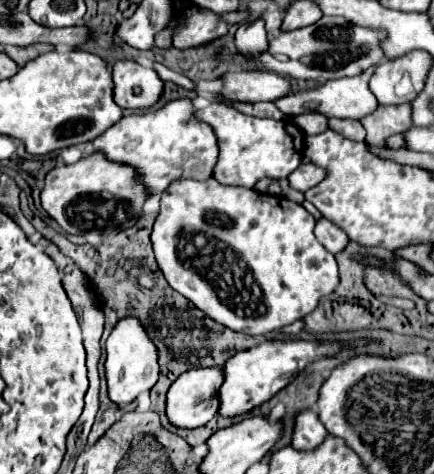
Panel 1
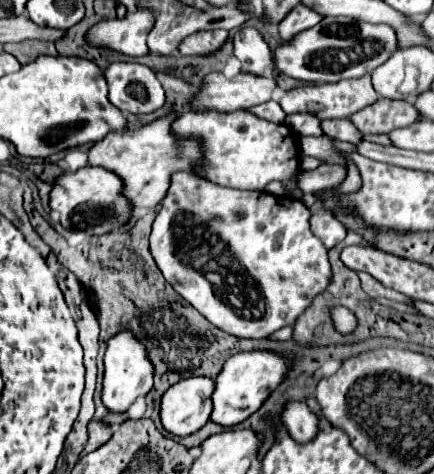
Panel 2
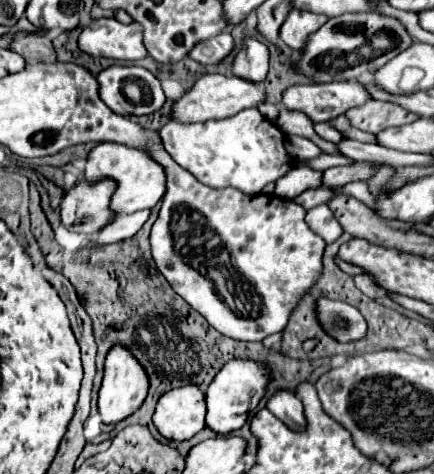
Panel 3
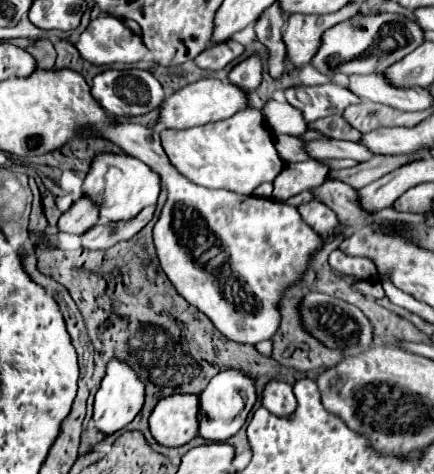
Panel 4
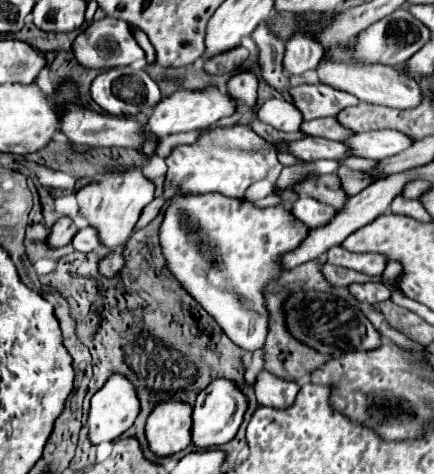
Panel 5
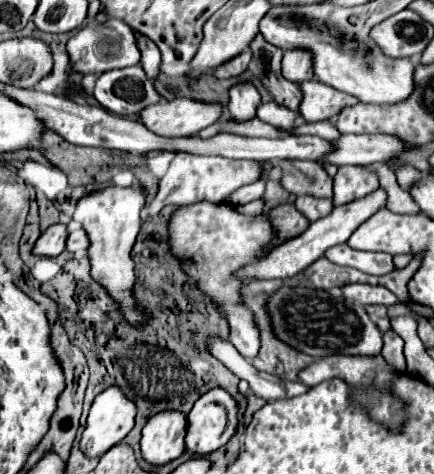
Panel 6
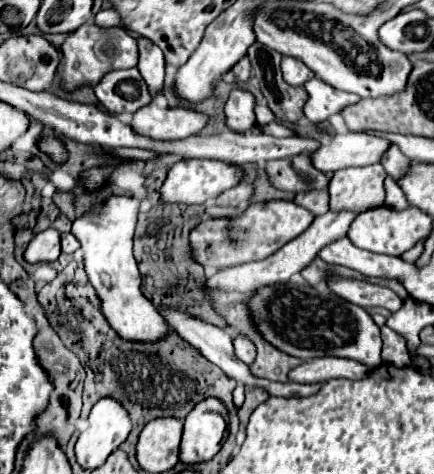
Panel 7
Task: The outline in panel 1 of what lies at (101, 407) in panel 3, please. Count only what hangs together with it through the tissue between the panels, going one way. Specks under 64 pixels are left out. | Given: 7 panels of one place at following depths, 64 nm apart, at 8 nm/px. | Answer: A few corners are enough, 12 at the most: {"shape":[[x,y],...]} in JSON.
{"shape":[[136,318],[106,340],[108,398],[130,404],[158,380],[156,346]]}

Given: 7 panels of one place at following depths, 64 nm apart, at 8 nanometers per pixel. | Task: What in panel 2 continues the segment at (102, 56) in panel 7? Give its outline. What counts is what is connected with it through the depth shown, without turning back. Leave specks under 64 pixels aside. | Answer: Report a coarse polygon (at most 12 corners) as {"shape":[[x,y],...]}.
{"shape":[[154,14],[100,20],[84,40],[132,58],[148,54]]}

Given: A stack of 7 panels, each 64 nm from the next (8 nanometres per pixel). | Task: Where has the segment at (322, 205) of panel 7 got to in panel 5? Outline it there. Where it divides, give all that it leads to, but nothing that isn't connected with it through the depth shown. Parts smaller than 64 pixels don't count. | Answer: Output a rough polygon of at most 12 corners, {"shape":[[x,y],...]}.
{"shape":[[300,196],[292,212],[308,228],[332,220],[336,210],[324,202]]}

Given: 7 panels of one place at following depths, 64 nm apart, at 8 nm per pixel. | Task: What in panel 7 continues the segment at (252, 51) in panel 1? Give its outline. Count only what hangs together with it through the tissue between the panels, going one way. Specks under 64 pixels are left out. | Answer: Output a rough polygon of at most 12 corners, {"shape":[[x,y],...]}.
{"shape":[[232,90],[226,126],[248,132],[256,126],[254,96]]}

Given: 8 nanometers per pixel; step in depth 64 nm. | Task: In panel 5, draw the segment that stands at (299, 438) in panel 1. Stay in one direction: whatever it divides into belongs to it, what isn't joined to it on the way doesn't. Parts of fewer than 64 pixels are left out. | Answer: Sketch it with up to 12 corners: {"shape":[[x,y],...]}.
{"shape":[[260,370],[254,382],[258,402],[292,406],[298,382]]}

